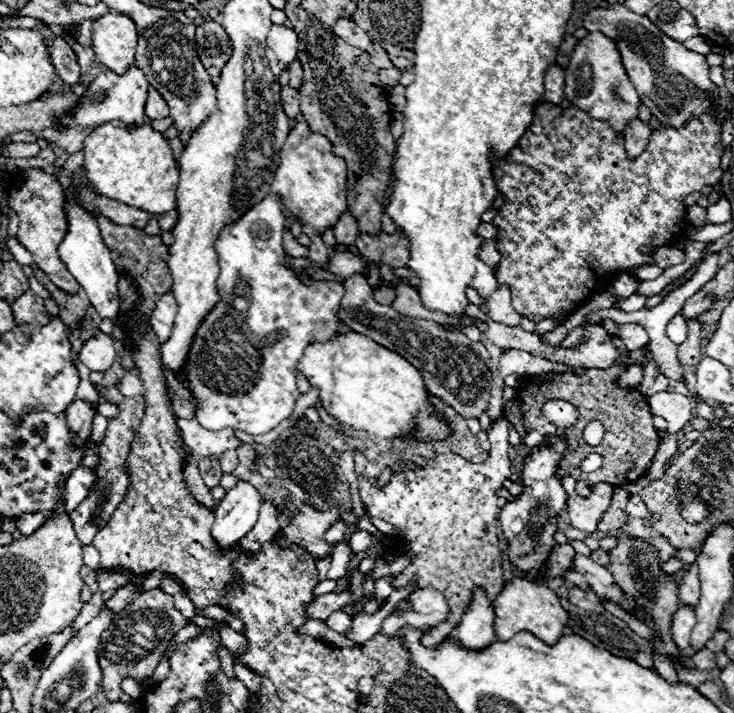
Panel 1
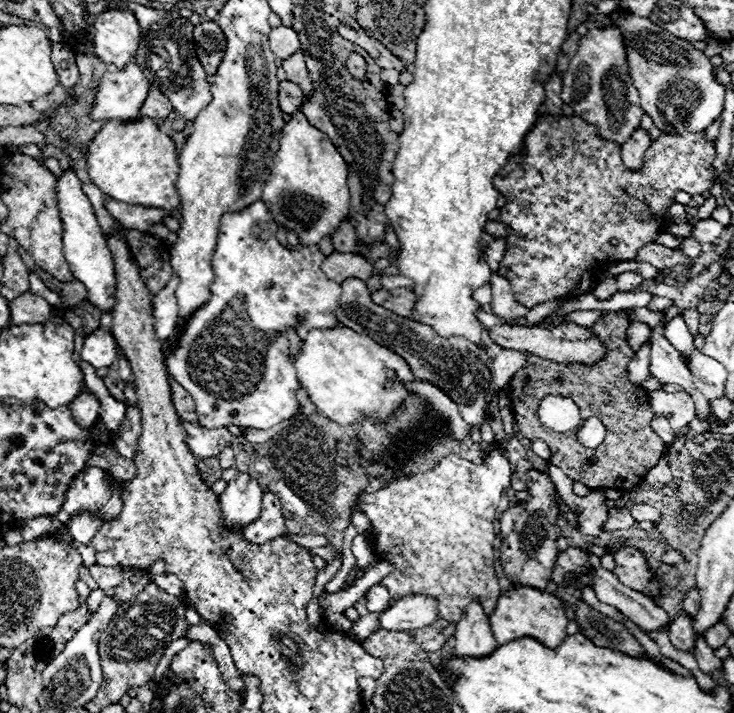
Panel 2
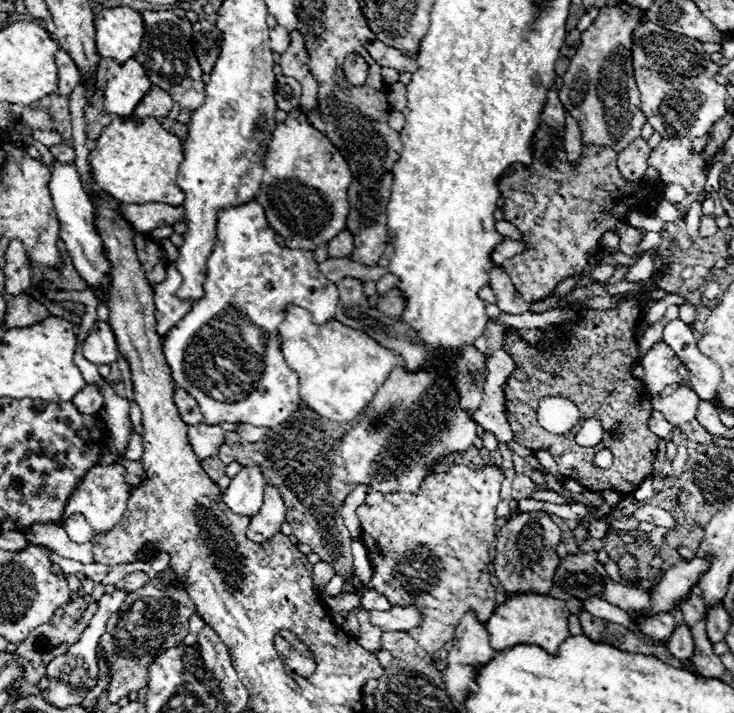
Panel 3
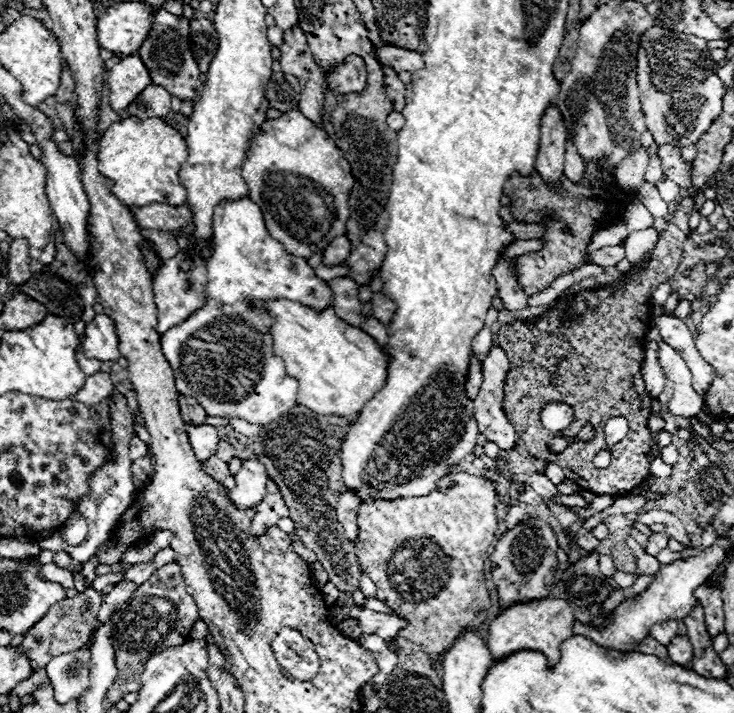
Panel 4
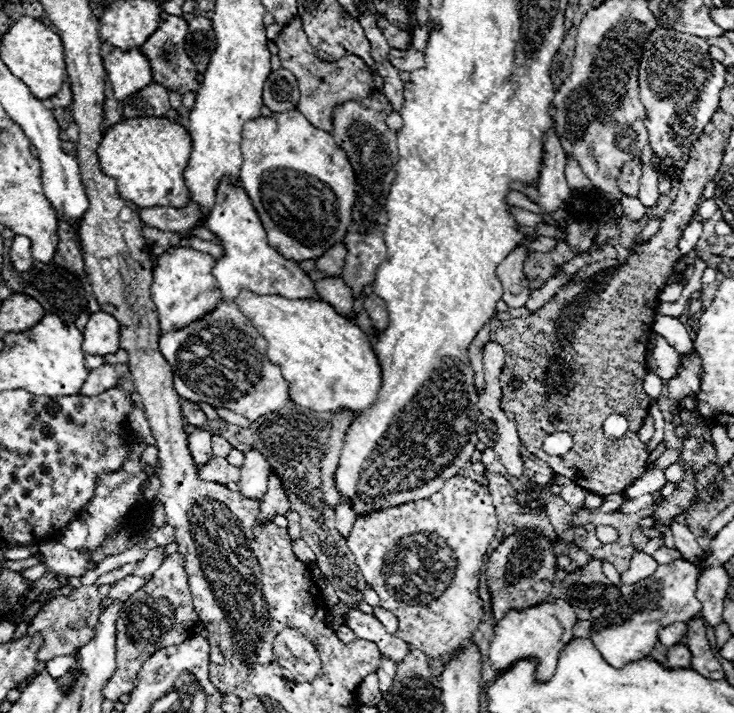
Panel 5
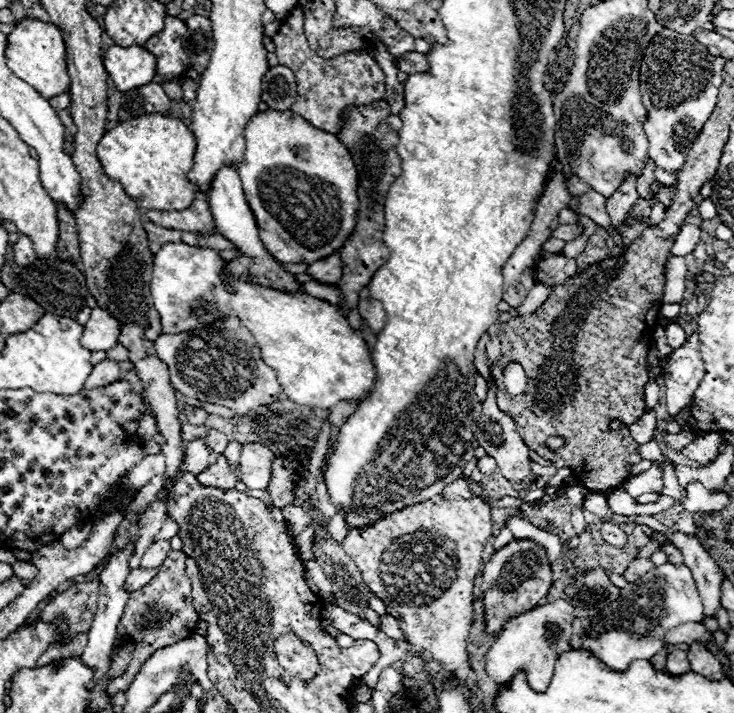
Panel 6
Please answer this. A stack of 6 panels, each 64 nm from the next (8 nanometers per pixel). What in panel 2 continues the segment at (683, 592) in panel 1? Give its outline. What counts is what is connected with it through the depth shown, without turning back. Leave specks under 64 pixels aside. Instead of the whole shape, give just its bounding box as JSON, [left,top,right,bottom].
[682,588,700,618]

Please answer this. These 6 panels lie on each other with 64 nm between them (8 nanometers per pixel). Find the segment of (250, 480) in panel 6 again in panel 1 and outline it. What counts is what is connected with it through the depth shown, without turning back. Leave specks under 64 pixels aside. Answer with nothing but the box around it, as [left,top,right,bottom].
[212,480,262,546]

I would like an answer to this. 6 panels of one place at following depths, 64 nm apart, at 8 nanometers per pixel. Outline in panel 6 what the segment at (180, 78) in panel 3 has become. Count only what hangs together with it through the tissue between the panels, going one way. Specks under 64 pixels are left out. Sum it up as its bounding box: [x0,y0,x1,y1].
[144,16,190,80]

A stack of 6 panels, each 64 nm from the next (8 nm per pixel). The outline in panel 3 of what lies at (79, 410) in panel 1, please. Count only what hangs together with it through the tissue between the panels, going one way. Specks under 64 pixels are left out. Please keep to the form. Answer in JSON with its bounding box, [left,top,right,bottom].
[72,384,104,414]

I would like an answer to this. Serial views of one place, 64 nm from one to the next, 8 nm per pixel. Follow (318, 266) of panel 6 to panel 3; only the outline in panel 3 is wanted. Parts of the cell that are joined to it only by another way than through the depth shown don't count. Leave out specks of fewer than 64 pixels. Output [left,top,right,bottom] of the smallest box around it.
[328,230,354,258]

